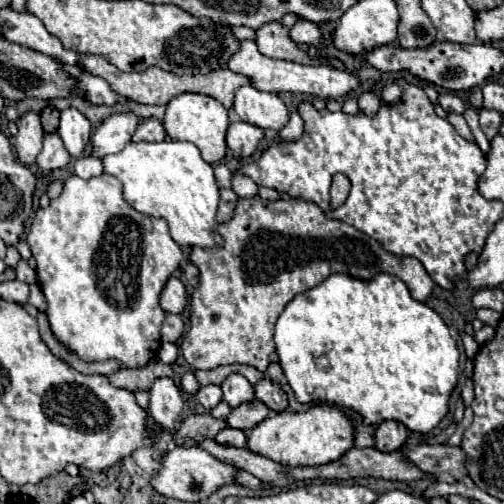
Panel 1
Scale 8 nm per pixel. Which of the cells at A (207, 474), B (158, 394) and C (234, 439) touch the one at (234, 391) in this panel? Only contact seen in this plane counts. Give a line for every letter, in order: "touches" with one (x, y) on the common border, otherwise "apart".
A: apart
B: apart
C: apart

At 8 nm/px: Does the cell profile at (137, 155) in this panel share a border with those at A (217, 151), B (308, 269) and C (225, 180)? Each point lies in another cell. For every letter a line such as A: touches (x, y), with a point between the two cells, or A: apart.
A: touches (195, 147)
B: touches (215, 246)
C: touches (215, 177)

